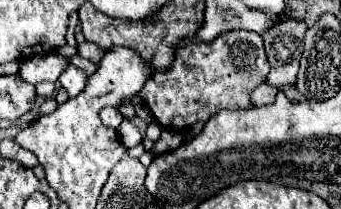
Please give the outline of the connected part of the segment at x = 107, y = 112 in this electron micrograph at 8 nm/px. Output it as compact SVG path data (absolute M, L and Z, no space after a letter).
M104 107L100 113L100 119L104 125L108 125L110 129L118 129L118 125L122 123L122 115L118 113L116 107Z

